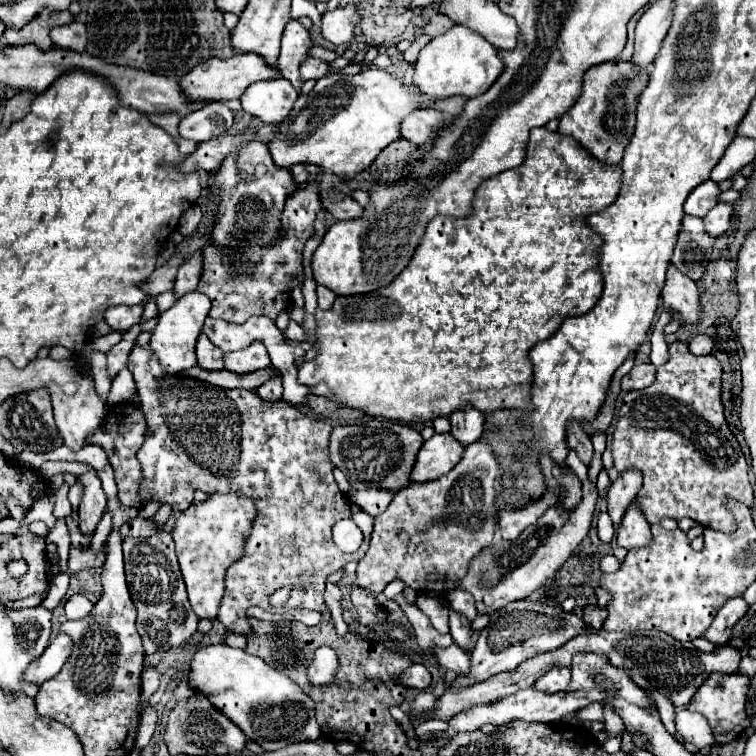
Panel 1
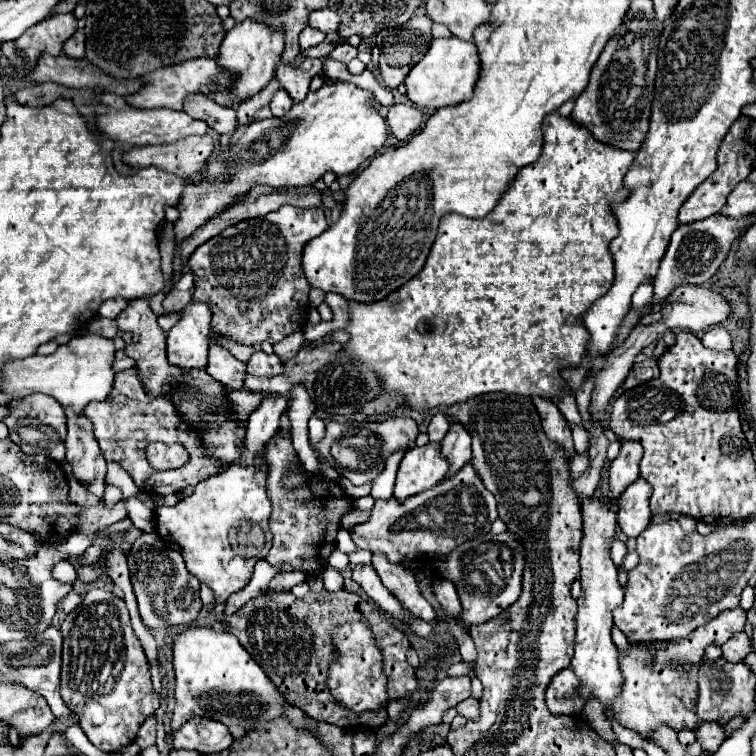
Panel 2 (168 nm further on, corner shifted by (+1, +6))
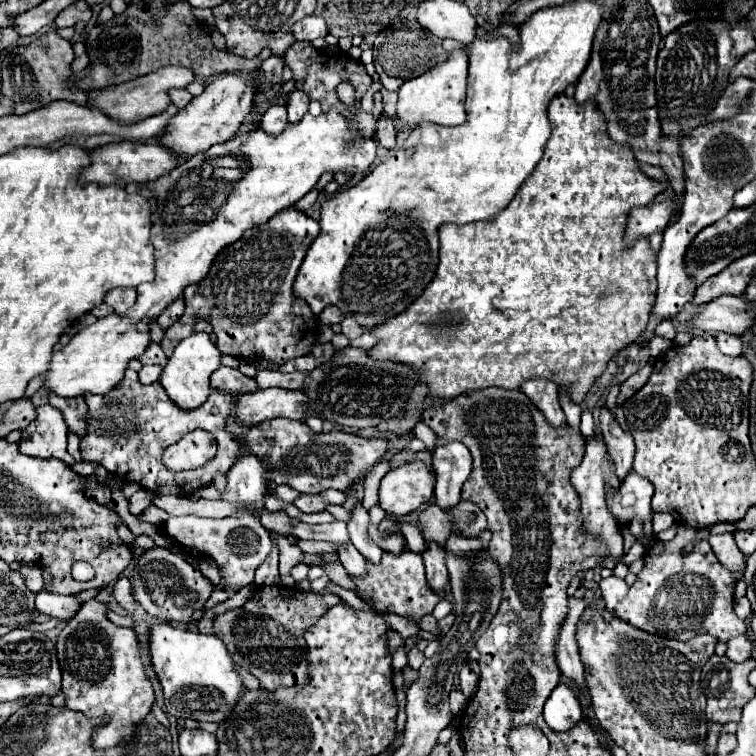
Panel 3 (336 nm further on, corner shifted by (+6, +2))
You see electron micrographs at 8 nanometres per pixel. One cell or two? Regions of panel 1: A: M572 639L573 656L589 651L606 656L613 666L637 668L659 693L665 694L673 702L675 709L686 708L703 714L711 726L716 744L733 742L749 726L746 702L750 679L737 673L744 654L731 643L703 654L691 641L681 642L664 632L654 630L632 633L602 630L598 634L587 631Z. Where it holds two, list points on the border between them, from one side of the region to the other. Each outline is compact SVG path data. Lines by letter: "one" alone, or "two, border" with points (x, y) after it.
A: two, border (736, 673), (712, 672), (694, 691), (686, 707)

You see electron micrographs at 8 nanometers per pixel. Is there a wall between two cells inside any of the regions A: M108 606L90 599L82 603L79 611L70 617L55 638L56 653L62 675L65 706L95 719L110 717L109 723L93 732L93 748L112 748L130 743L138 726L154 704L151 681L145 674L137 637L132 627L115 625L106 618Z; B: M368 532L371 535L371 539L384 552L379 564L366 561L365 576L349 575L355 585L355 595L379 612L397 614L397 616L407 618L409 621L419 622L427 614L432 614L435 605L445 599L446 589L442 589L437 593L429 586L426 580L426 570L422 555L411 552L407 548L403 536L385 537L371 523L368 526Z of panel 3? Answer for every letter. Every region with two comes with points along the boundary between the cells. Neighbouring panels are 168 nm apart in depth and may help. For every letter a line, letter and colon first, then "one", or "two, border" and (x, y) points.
A: one
B: two, border (405, 542), (397, 554), (388, 550), (384, 551)

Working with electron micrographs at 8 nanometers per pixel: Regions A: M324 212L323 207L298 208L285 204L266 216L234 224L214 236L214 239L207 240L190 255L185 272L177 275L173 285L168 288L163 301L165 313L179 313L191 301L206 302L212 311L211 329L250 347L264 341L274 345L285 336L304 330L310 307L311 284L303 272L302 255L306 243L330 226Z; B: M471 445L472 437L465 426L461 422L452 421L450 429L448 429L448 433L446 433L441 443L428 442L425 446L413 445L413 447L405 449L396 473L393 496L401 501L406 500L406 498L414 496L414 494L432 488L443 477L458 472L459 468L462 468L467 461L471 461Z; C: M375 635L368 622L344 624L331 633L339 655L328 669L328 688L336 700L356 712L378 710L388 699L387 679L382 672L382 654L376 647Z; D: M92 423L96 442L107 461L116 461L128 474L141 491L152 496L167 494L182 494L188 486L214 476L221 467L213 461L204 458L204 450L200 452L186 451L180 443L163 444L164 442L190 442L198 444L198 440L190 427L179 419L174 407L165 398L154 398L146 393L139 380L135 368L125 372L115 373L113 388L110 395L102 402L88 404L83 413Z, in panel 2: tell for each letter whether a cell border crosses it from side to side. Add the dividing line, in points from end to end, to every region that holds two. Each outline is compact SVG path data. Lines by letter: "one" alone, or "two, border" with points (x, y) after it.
A: two, border (186, 268), (193, 274), (193, 300)
B: two, border (440, 443), (440, 451), (449, 463), (447, 475)
C: one
D: two, border (155, 442), (144, 448), (151, 467), (158, 470), (176, 468), (189, 459)

